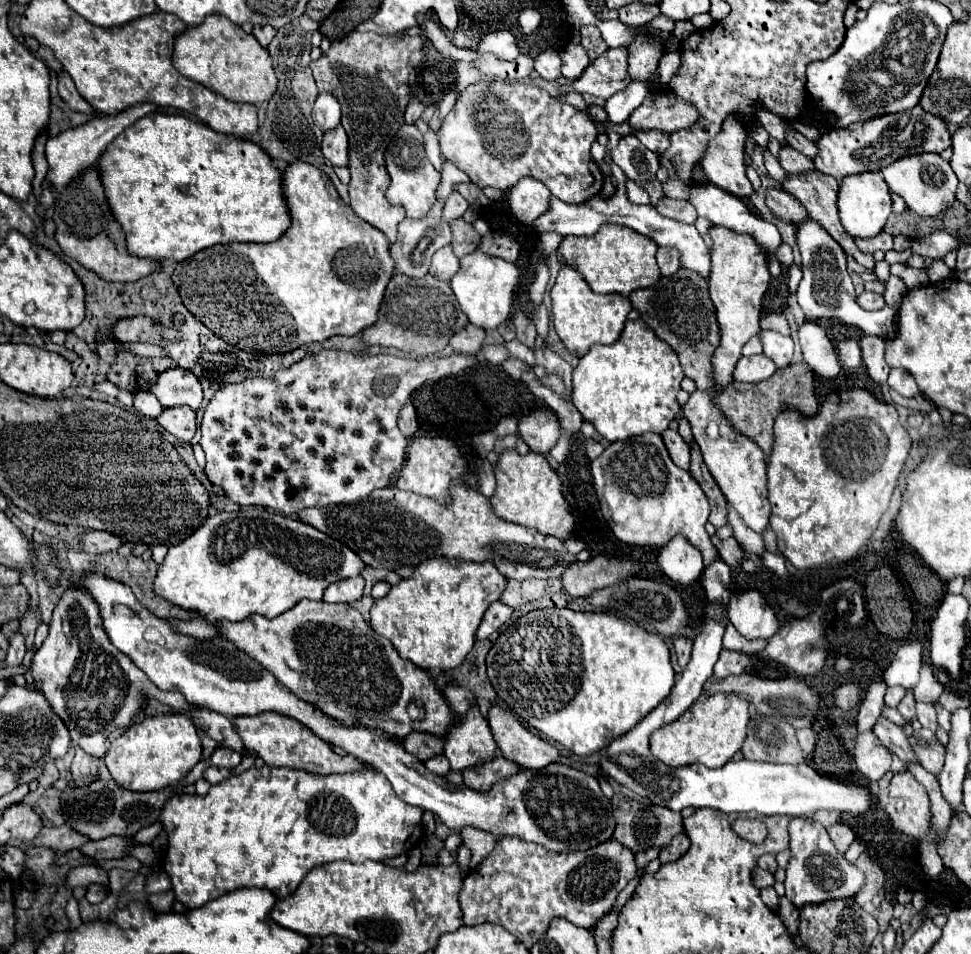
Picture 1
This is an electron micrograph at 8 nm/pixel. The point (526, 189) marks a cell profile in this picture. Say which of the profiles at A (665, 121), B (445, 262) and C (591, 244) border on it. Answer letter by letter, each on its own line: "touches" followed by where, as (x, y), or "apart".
A: apart
B: apart
C: apart

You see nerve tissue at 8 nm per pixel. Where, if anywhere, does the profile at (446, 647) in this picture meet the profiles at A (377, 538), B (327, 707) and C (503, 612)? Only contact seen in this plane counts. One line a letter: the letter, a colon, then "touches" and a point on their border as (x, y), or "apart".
A: touches (466, 560)
B: touches (399, 654)
C: touches (482, 617)

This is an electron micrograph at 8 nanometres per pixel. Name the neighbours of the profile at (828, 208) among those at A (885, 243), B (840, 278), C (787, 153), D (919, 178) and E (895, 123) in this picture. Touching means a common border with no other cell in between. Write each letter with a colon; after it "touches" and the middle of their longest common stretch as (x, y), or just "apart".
A: touches (860, 249)
B: touches (828, 233)
C: touches (802, 172)
D: apart
E: touches (829, 175)

